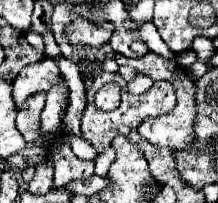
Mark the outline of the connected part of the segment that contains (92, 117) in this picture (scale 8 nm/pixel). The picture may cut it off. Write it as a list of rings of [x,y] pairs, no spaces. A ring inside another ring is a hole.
[[[99,70],[99,72],[93,74],[93,84],[91,84],[91,88],[87,90],[87,102],[89,102],[89,104],[87,104],[87,110],[85,110],[85,114],[83,114],[83,126],[81,126],[83,138],[89,140],[89,142],[95,146],[97,154],[101,154],[105,148],[109,148],[111,140],[113,140],[117,134],[127,134],[127,132],[135,130],[135,128],[141,124],[141,120],[145,120],[145,118],[149,118],[149,116],[161,116],[161,114],[171,112],[171,110],[175,108],[175,90],[173,90],[173,86],[171,86],[169,82],[155,82],[145,94],[133,96],[133,94],[127,92],[127,82],[123,80],[121,74],[109,74],[109,72],[105,72],[105,70]],[[109,82],[119,84],[119,88],[121,88],[121,92],[123,92],[123,100],[121,100],[119,108],[115,108],[115,110],[111,110],[111,112],[101,112],[101,110],[95,108],[93,100],[95,100],[97,90],[101,88],[101,84],[109,84]]]

